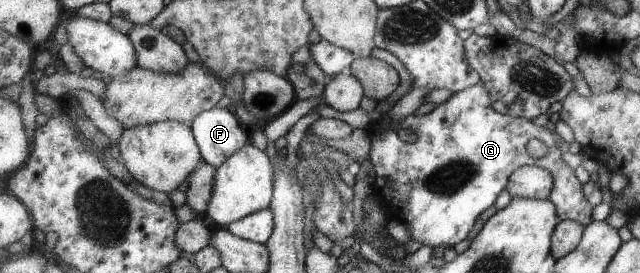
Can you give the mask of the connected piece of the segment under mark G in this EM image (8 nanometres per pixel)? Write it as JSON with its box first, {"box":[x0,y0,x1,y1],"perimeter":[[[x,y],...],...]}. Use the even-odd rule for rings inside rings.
{"box":[371,82,594,248],"perimeter":[[[483,82],[454,93],[447,102],[437,105],[426,115],[409,115],[399,126],[413,131],[418,136],[417,140],[408,143],[401,138],[398,129],[393,128],[388,132],[385,130],[385,133],[371,141],[371,163],[376,172],[376,182],[379,182],[379,187],[389,196],[387,200],[391,200],[391,204],[399,204],[399,210],[405,212],[403,218],[407,222],[404,223],[409,227],[412,239],[421,242],[422,245],[455,248],[461,240],[465,240],[471,234],[477,218],[489,206],[495,204],[497,196],[507,189],[507,182],[512,174],[523,165],[537,165],[553,173],[554,187],[548,199],[553,201],[562,220],[577,221],[584,227],[594,221],[594,206],[589,202],[587,195],[583,194],[584,184],[577,178],[575,169],[563,160],[563,152],[557,144],[560,139],[558,133],[535,126],[531,119],[500,113],[494,108],[492,96]],[[531,138],[538,138],[548,146],[549,151],[544,157],[536,159],[527,152],[527,144]]]}

